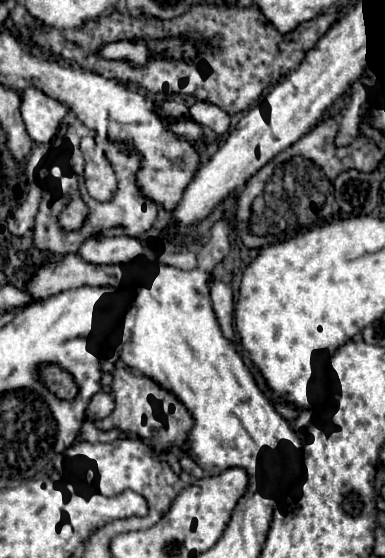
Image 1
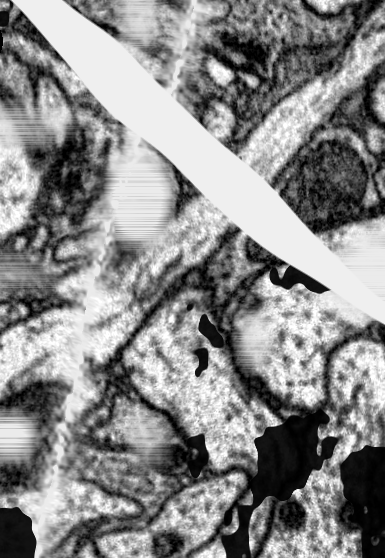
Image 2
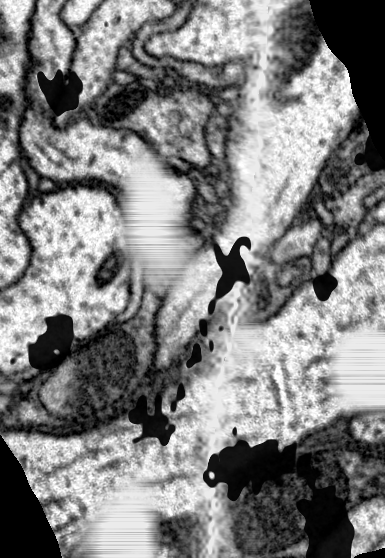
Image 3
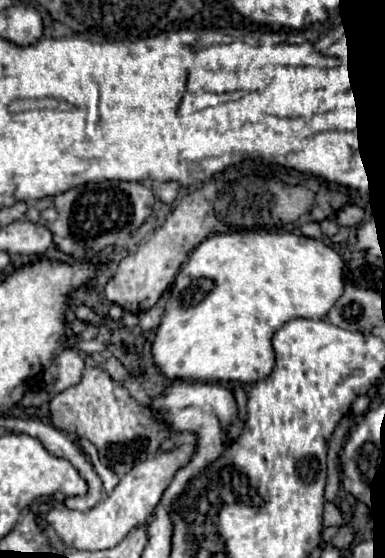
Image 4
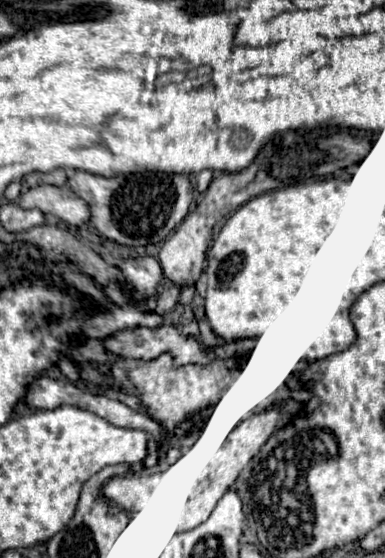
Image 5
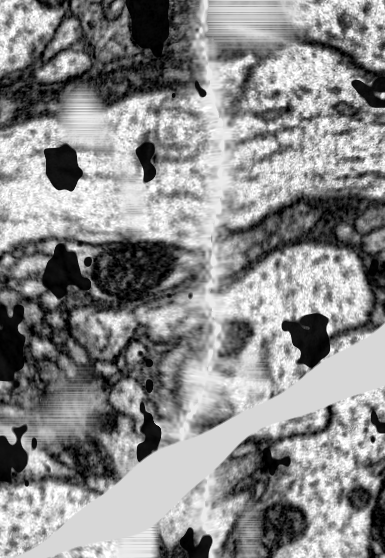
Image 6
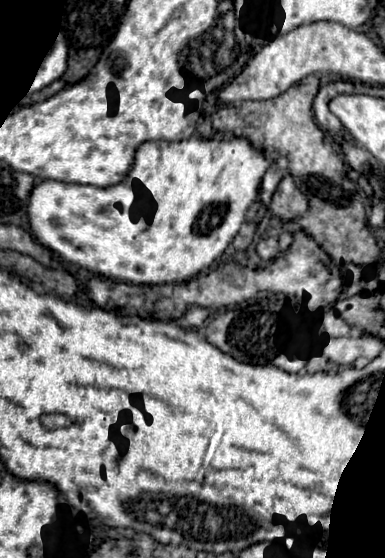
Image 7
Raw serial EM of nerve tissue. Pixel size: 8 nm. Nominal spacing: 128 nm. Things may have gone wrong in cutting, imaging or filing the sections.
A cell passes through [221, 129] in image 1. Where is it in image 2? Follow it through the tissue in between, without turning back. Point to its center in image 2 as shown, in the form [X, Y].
[252, 81]

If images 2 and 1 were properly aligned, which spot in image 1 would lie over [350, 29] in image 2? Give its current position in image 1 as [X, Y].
[311, 48]

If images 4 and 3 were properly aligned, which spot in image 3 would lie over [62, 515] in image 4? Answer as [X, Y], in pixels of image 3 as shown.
[167, 11]

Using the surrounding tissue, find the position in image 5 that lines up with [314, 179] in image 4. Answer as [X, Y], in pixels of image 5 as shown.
[356, 120]

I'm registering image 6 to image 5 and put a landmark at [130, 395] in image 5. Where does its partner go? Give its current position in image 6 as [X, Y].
[103, 460]

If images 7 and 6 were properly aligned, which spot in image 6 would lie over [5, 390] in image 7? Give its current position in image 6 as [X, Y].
[371, 116]

